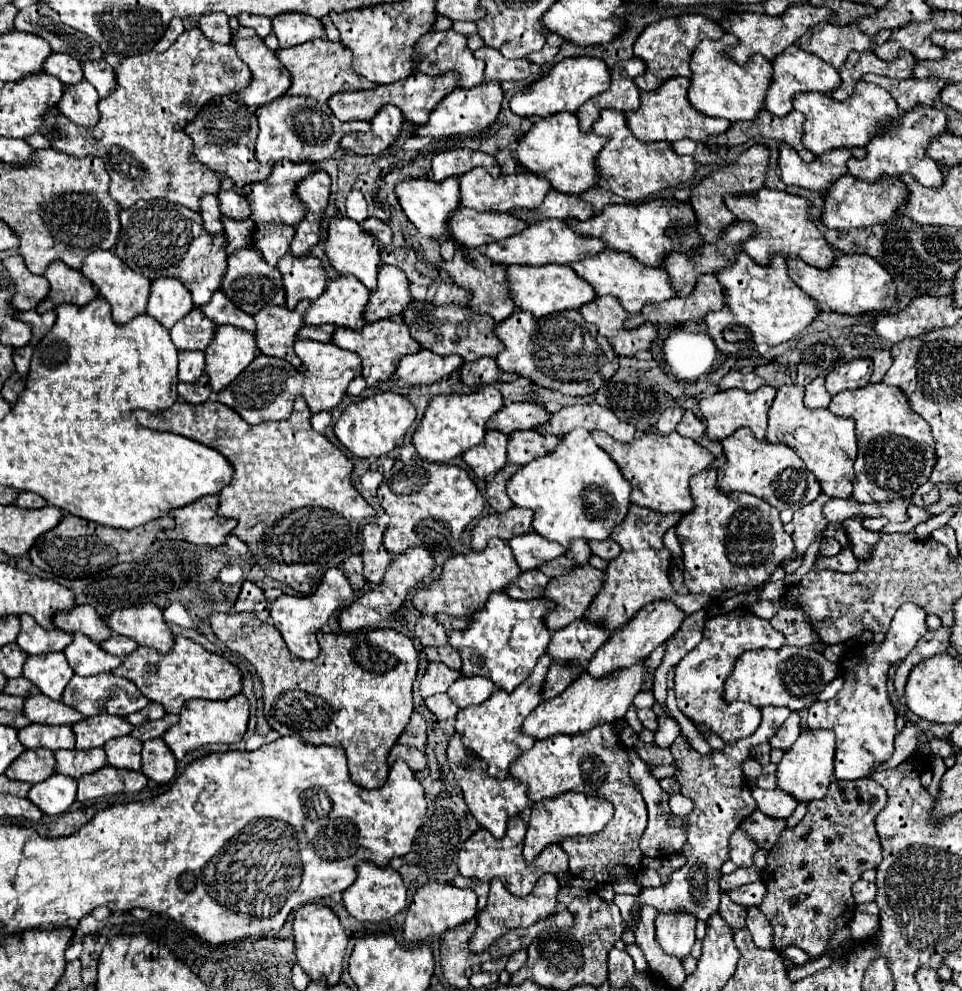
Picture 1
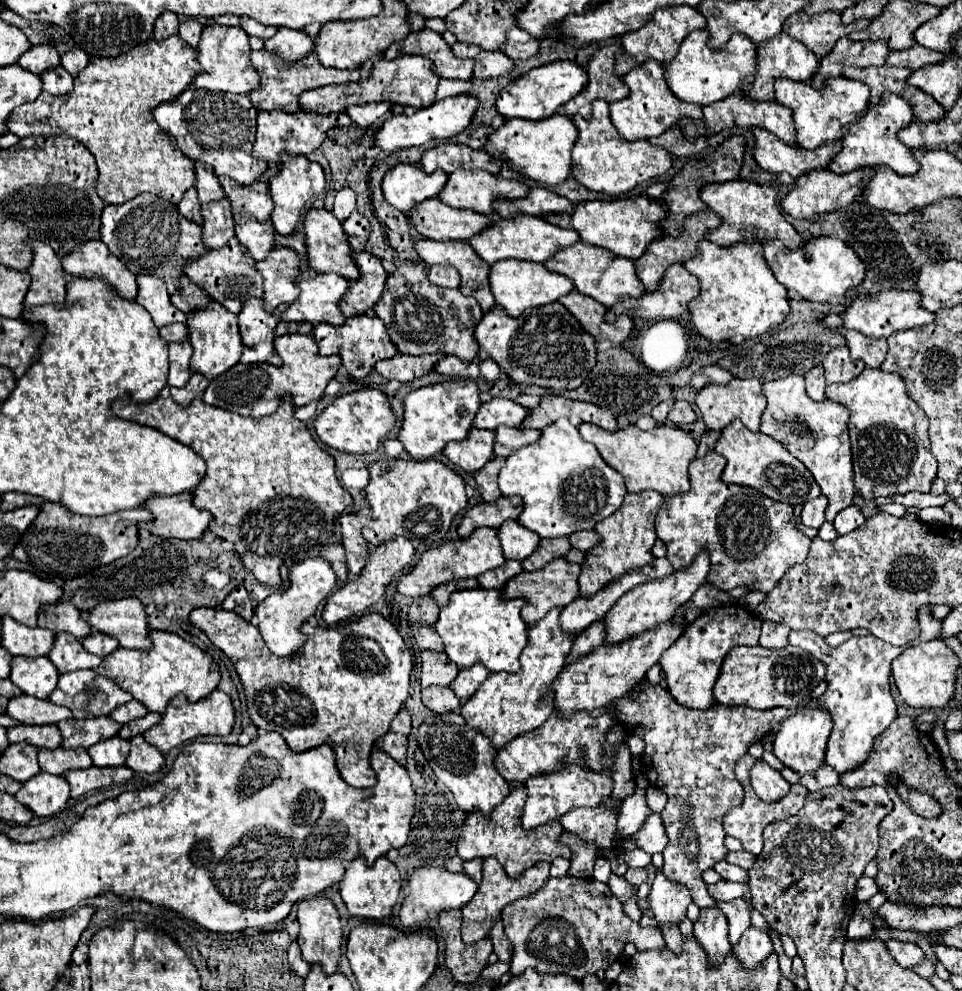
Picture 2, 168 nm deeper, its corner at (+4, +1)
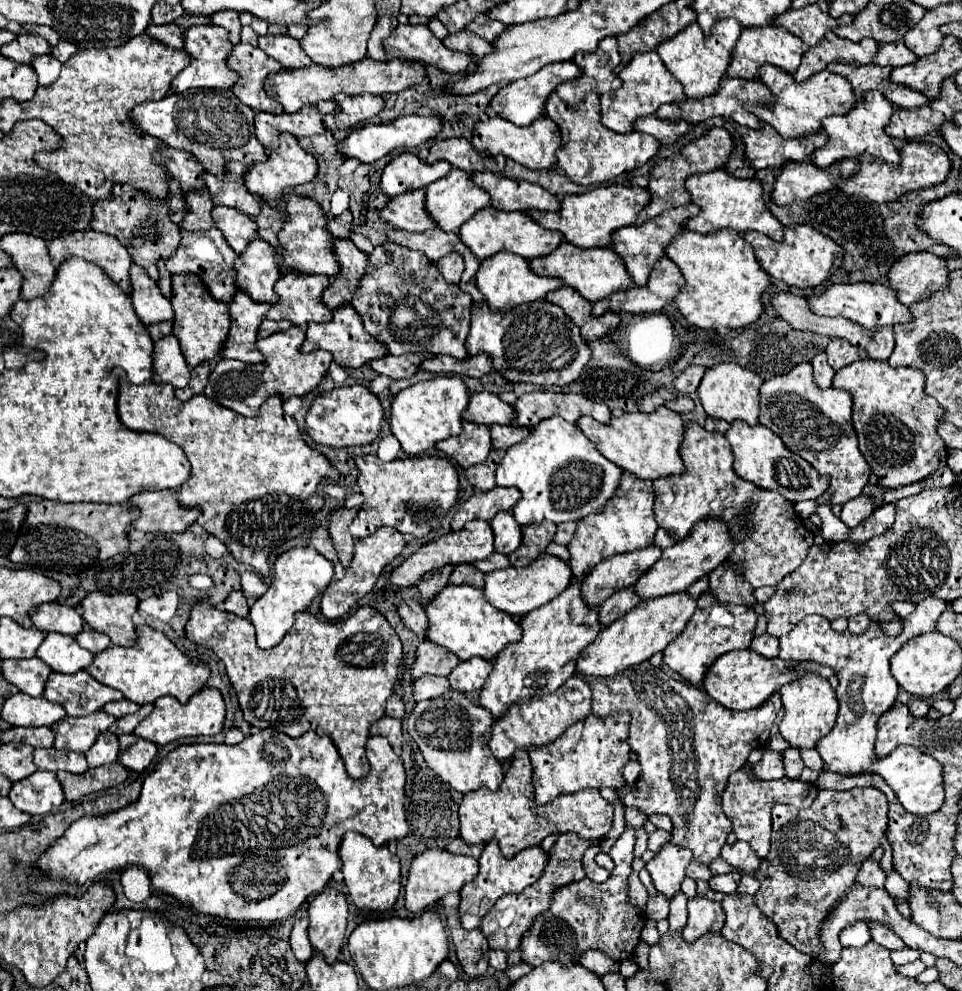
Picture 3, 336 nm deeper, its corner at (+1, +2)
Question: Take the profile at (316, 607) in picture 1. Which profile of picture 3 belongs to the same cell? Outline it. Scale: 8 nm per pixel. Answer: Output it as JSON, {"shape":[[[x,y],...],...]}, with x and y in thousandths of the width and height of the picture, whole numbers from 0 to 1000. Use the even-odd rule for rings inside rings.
{"shape":[[[306,552],[293,558],[285,568],[285,576],[287,576],[285,586],[281,588],[279,596],[270,604],[266,604],[258,621],[266,633],[266,645],[270,655],[287,653],[301,637],[306,621],[310,617],[318,617],[324,610],[324,606],[343,590],[347,582],[345,568],[337,560],[333,560],[326,552]]]}

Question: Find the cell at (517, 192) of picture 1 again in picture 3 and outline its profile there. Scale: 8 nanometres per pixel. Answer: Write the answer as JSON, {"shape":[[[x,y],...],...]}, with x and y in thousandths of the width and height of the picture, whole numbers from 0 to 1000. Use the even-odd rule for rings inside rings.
{"shape":[[[470,171],[462,181],[443,189],[443,211],[459,233],[474,233],[495,213],[509,207],[509,197],[493,187],[491,177]]]}

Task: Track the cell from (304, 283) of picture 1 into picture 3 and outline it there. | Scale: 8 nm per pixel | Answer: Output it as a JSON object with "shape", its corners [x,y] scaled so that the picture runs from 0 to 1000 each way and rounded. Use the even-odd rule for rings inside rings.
{"shape":[[[272,241],[262,243],[243,269],[247,273],[247,290],[266,306],[289,306],[285,286],[293,280],[293,273],[289,269],[289,253],[281,245]]]}

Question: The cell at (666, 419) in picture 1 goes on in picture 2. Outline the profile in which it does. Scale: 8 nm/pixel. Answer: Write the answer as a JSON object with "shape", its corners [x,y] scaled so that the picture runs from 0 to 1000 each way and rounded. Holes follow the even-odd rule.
{"shape":[[[685,406],[679,414],[677,414],[677,420],[681,422],[683,428],[689,428],[693,424],[693,416],[698,414],[698,408],[695,406]]]}

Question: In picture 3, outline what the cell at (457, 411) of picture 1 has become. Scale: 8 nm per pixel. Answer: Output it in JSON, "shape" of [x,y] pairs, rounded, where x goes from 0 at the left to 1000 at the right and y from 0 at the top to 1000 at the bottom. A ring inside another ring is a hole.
{"shape":[[[457,378],[447,384],[437,384],[416,395],[407,403],[405,433],[410,441],[416,445],[418,455],[422,459],[426,461],[441,459],[453,449],[453,445],[480,437],[480,417],[484,415],[486,405],[489,405],[486,391],[476,378]]]}

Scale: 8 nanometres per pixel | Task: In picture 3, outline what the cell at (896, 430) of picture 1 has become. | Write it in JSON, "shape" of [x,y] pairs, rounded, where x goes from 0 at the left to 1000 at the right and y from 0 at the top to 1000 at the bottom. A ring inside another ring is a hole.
{"shape":[[[898,362],[890,364],[873,374],[869,374],[865,391],[877,393],[888,403],[888,415],[886,415],[886,429],[892,439],[892,451],[898,459],[900,467],[904,469],[906,477],[913,481],[913,489],[919,493],[933,493],[940,489],[948,489],[954,485],[960,485],[971,475],[983,471],[983,447],[973,437],[975,423],[979,421],[979,411],[975,411],[973,403],[967,403],[967,399],[960,397],[960,382],[956,374],[950,374],[946,370],[925,370],[921,364],[909,364]]]}

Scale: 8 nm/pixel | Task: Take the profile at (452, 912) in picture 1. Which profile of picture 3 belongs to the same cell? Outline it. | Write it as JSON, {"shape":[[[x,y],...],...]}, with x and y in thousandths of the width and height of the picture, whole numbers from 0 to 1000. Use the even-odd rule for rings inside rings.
{"shape":[[[445,857],[430,865],[422,889],[422,917],[428,923],[439,923],[445,915],[449,915],[453,909],[457,909],[464,901],[476,901],[484,891],[493,889],[497,881],[497,869],[482,865],[482,863],[468,863],[466,859],[457,857]]]}

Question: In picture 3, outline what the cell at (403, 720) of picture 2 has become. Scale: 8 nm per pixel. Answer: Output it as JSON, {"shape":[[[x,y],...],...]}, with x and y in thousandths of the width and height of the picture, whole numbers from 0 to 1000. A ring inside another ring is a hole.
{"shape":[[[407,701],[401,709],[401,721],[410,724],[410,726],[418,726],[420,724],[420,709],[414,701]]]}

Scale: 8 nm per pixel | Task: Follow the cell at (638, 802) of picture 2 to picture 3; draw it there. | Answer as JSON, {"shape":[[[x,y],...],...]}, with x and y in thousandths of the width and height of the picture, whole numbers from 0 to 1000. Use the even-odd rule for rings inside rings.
{"shape":[[[661,814],[649,816],[651,837],[636,853],[636,867],[640,871],[636,885],[630,891],[617,891],[613,887],[597,889],[586,895],[580,895],[574,901],[574,913],[570,919],[561,921],[551,937],[545,941],[541,950],[543,970],[551,976],[557,976],[565,970],[582,970],[582,972],[603,972],[605,962],[611,958],[626,960],[634,964],[638,970],[647,970],[657,966],[659,956],[665,948],[665,931],[669,925],[661,921],[661,917],[651,909],[653,907],[653,883],[657,881],[657,867],[659,867],[659,851],[661,851],[661,837],[669,835],[674,822]]]}

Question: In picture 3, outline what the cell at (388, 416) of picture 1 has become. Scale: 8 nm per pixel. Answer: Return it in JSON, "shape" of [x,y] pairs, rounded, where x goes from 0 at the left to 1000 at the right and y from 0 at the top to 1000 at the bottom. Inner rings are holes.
{"shape":[[[366,388],[328,401],[322,409],[322,415],[318,417],[318,435],[326,445],[341,451],[370,451],[383,449],[393,441],[397,423],[399,413],[393,401],[389,401],[389,397],[378,388]]]}

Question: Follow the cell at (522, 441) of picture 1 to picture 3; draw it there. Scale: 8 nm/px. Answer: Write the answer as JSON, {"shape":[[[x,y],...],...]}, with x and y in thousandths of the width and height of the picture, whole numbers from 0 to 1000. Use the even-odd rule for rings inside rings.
{"shape":[[[509,429],[511,435],[511,451],[514,453],[530,453],[538,445],[547,441],[547,433],[534,429]]]}

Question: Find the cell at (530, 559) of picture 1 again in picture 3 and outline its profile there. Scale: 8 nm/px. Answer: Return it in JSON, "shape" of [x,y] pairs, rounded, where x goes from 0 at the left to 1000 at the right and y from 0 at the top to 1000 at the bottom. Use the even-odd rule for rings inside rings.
{"shape":[[[530,516],[518,518],[509,526],[509,530],[514,534],[514,554],[518,558],[530,560],[543,550],[543,532],[538,532],[538,528]]]}

